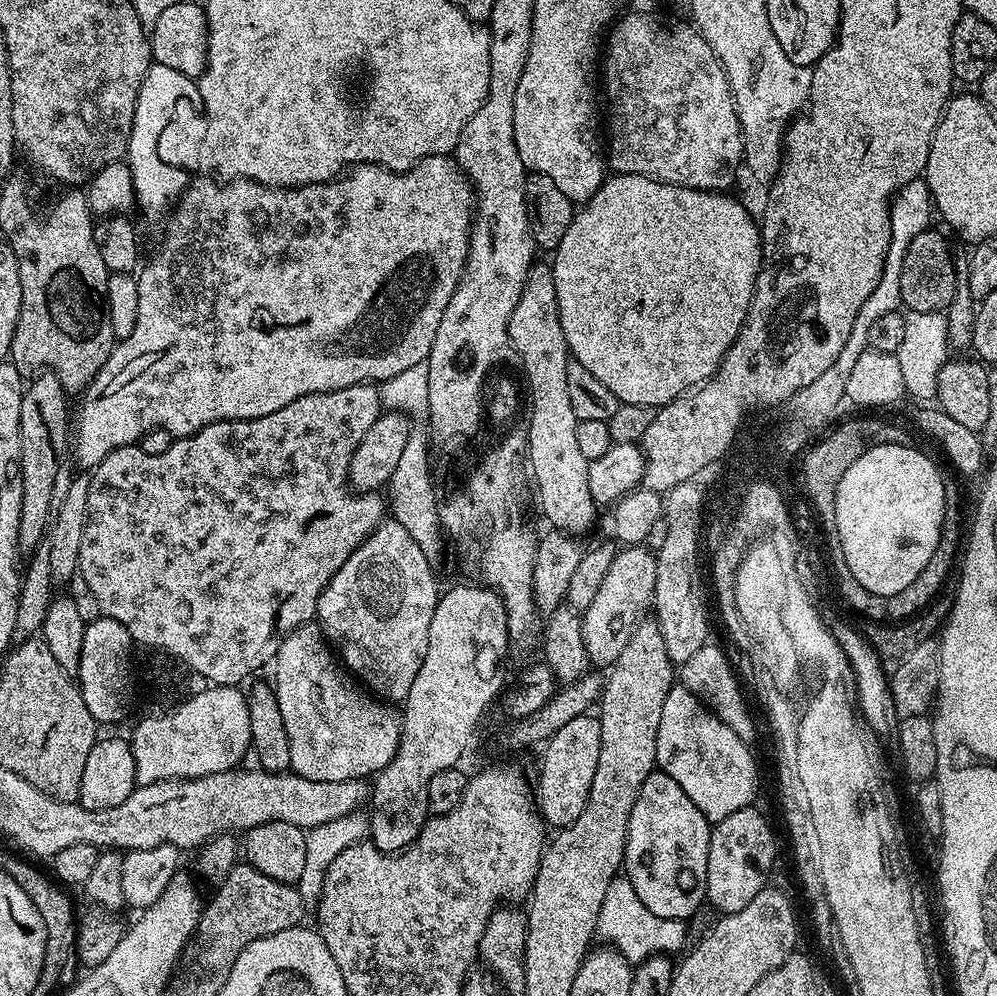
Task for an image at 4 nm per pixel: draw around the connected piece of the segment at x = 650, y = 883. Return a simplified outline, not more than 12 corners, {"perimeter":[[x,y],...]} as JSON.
{"perimeter":[[654,770],[630,810],[622,872],[650,914],[705,907],[712,830]]}

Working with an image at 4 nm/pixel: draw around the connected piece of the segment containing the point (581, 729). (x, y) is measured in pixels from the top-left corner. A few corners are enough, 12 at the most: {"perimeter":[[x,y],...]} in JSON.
{"perimeter":[[600,721],[566,722],[543,745],[534,804],[559,830],[582,814]]}

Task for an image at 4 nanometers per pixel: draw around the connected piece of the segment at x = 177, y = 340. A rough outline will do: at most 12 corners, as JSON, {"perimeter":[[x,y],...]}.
{"perimeter":[[455,159],[196,178],[74,457],[425,363]]}

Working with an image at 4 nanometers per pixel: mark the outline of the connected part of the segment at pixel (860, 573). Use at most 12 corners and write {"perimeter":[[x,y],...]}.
{"perimeter":[[867,448],[834,498],[850,574],[885,598],[940,541],[944,476]]}

